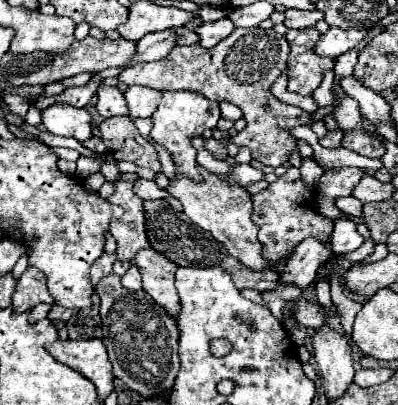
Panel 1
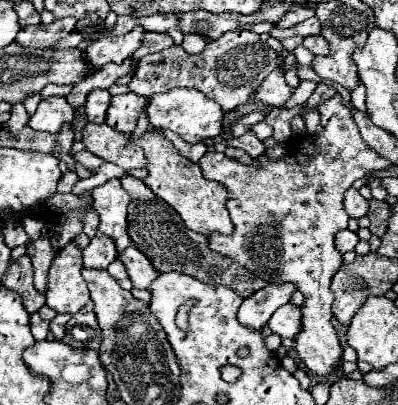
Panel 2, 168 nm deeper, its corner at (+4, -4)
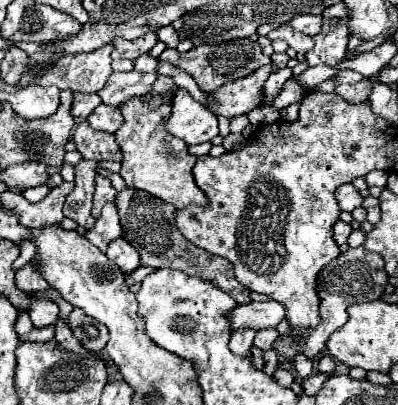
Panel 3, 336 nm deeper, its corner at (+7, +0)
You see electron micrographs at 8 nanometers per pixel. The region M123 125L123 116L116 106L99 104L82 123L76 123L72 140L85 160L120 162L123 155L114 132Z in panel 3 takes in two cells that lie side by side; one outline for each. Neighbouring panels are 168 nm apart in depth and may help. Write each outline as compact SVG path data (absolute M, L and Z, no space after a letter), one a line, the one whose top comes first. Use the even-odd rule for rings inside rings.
M101 103L89 114L86 123L95 130L113 134L123 125L123 116L119 113L118 107Z
M86 121L76 123L72 131L72 140L77 147L77 152L85 160L120 162L123 155L117 145L115 134L106 134L95 130Z

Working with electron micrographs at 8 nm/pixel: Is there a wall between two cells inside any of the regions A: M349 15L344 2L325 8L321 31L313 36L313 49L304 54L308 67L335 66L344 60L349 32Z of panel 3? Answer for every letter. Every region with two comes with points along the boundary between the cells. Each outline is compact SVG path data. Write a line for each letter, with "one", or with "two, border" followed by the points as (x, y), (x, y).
A: one

